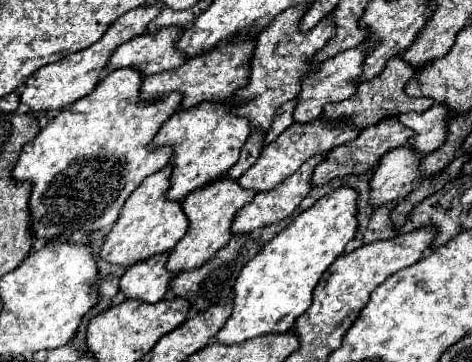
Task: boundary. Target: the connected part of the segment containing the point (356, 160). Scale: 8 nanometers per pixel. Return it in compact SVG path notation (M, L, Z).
M395 117L381 119L381 123L375 123L375 125L369 125L369 127L361 129L359 137L353 143L345 143L345 145L333 149L331 153L327 153L327 157L315 167L315 173L311 177L311 185L319 187L319 185L325 185L325 183L329 183L331 179L337 179L337 177L371 173L385 153L389 153L391 149L403 147L411 137L413 137L413 131L407 129L405 125L397 123Z

